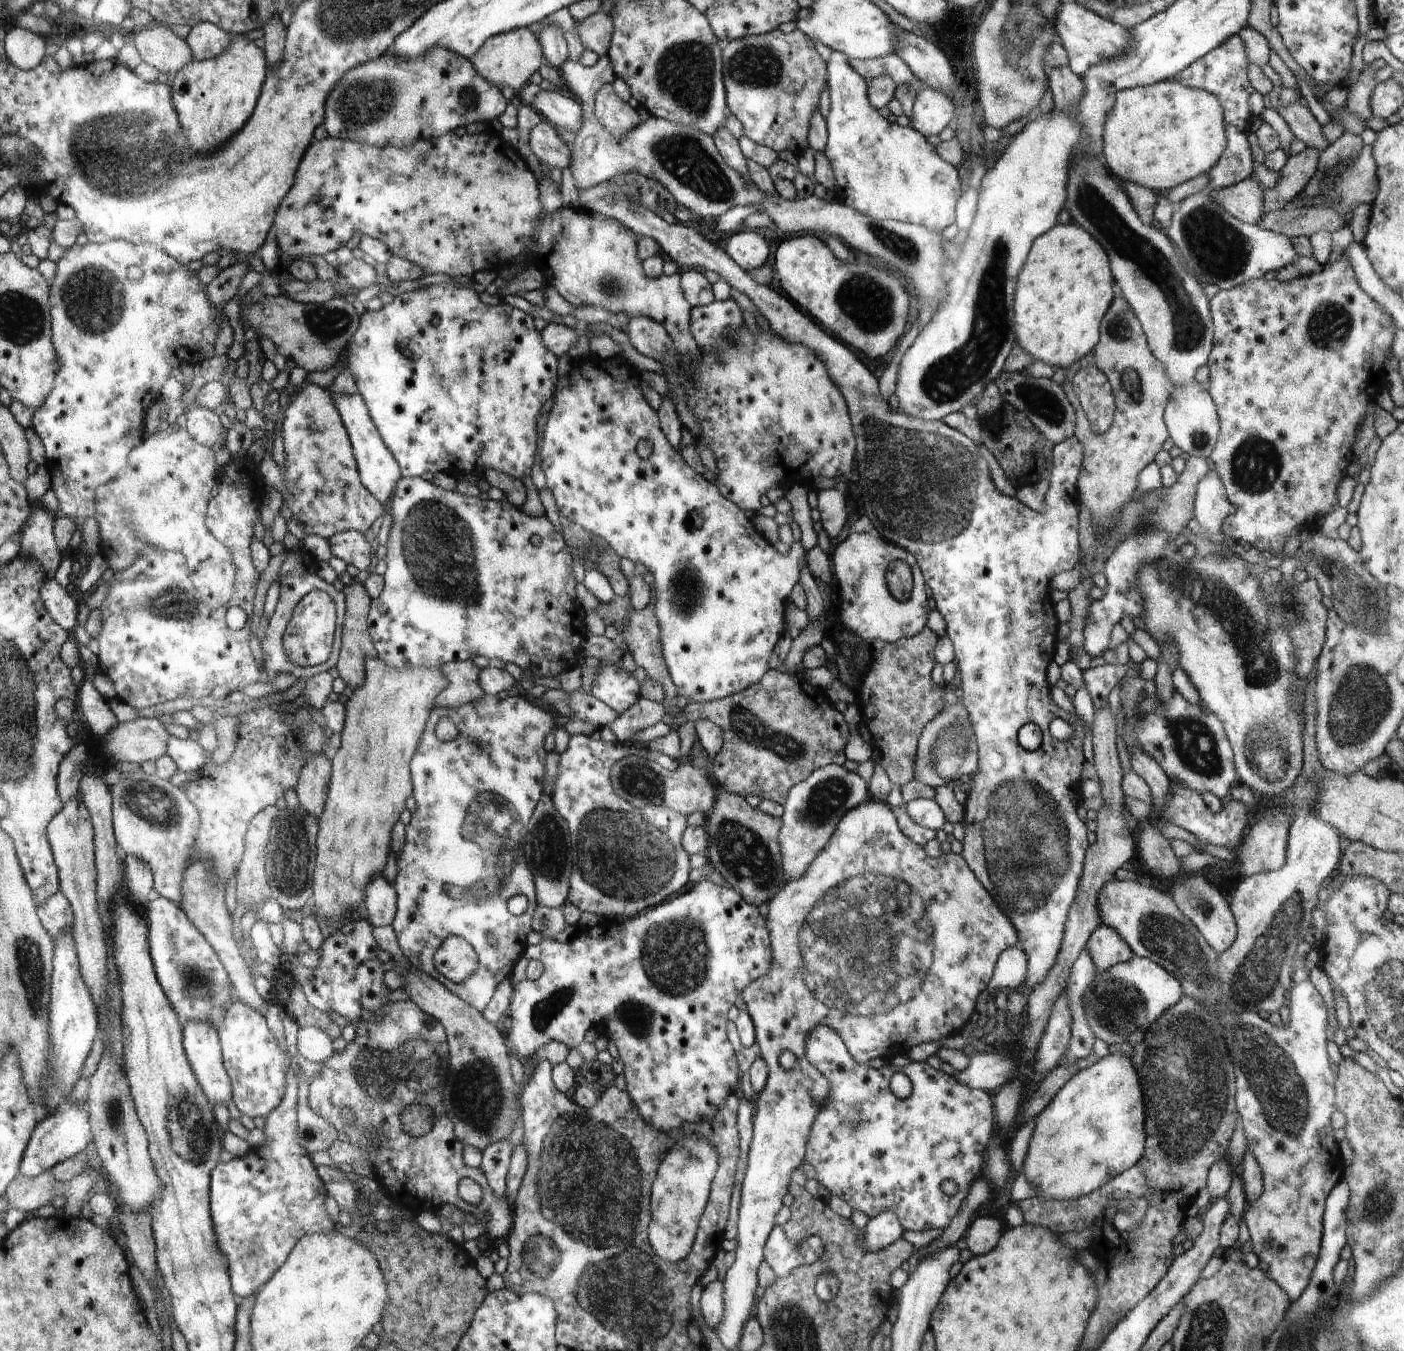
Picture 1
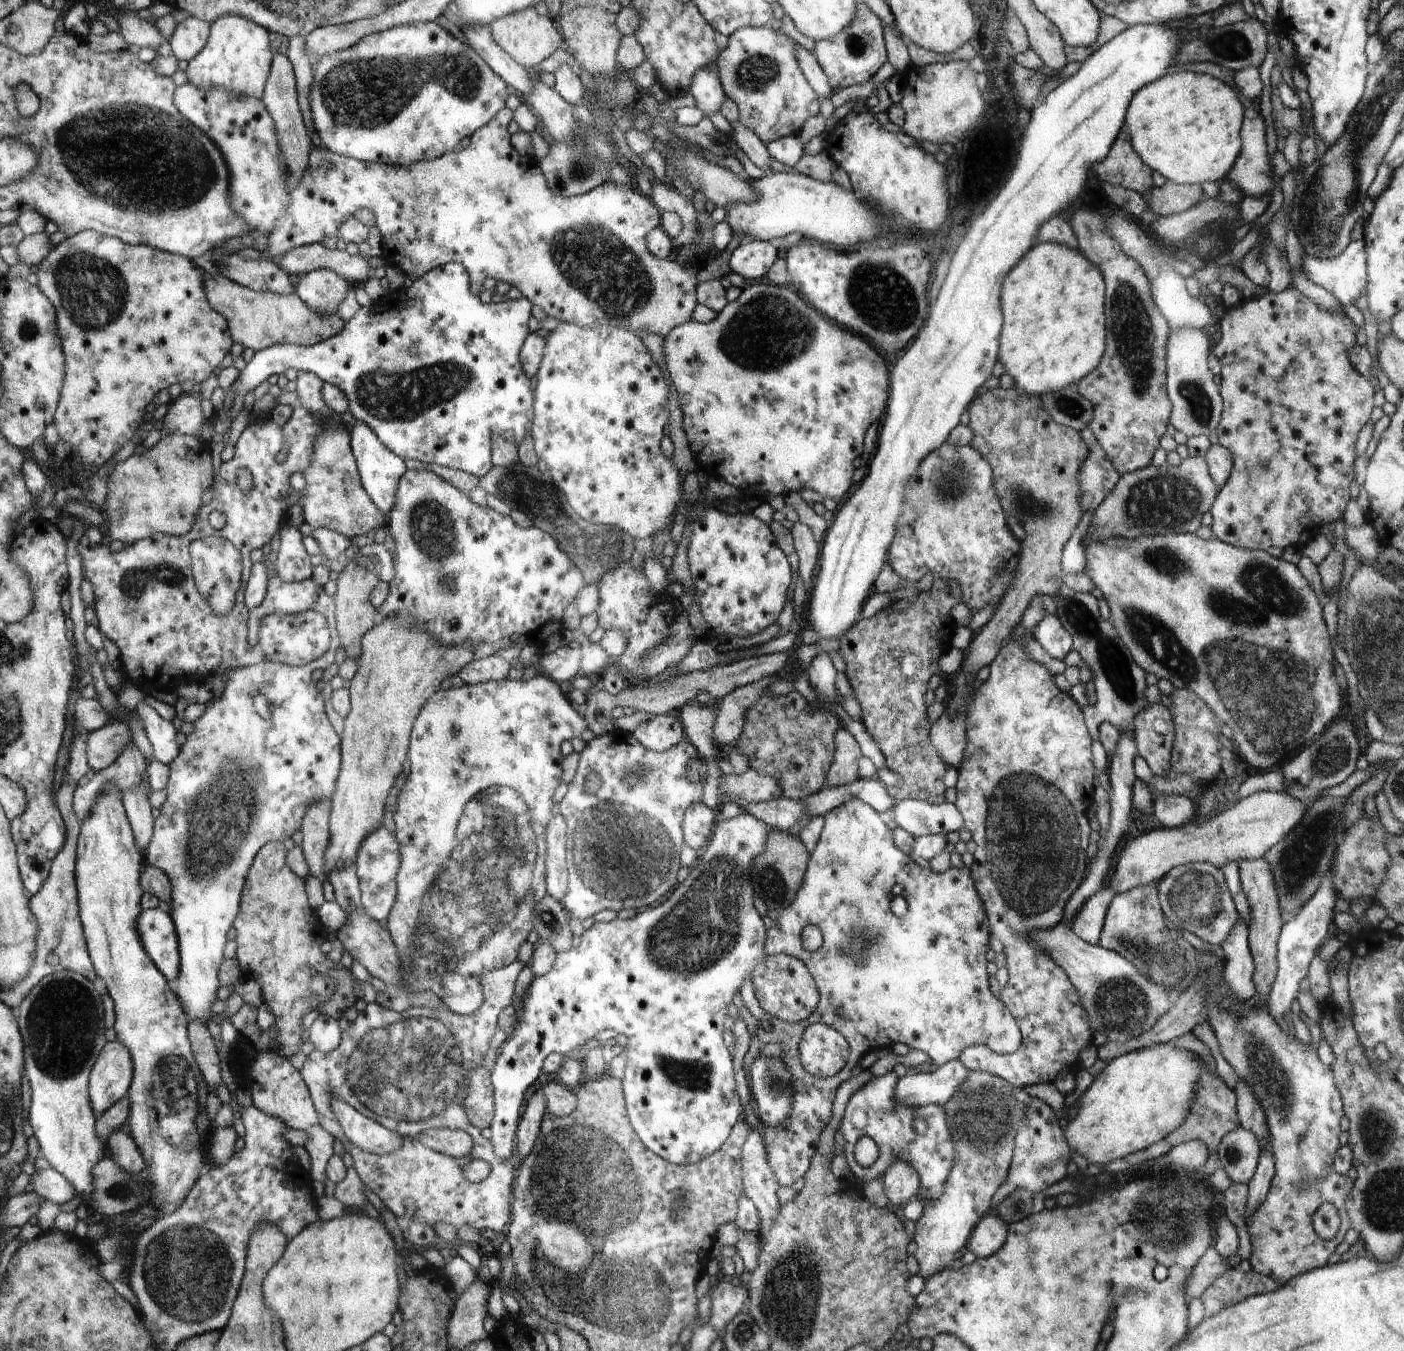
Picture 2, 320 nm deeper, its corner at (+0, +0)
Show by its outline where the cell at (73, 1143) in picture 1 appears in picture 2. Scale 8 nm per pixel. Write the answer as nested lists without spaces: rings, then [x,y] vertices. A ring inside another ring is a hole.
[[[118,1039],[109,1042],[107,1049],[100,1054],[99,1061],[96,1062],[95,1070],[91,1075],[91,1100],[98,1118],[111,1110],[120,1100],[129,1097],[130,1088],[134,1083],[134,1074],[132,1052]]]

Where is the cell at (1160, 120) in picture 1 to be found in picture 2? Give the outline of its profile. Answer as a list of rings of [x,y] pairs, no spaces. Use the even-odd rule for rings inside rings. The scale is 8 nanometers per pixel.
[[[1174,72],[1158,78],[1132,96],[1125,112],[1123,129],[1128,132],[1136,156],[1152,172],[1158,172],[1166,181],[1176,184],[1201,186],[1204,182],[1219,183],[1227,179],[1228,172],[1232,170],[1240,154],[1240,130],[1244,114],[1245,108],[1240,97],[1234,92],[1234,88],[1222,80],[1195,72]]]

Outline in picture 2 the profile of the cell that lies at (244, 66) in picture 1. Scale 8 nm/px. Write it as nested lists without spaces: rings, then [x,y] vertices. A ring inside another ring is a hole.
[[[242,16],[220,18],[212,24],[211,40],[203,51],[188,62],[186,69],[187,83],[202,90],[226,90],[226,94],[239,98],[262,100],[264,84],[272,64],[270,36],[258,23]]]

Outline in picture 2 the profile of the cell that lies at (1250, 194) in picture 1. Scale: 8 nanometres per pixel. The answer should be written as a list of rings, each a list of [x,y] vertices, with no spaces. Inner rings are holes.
[[[1167,181],[1162,188],[1155,186],[1143,198],[1150,210],[1160,216],[1176,215],[1186,212],[1203,199],[1205,193],[1198,184],[1180,185]]]

